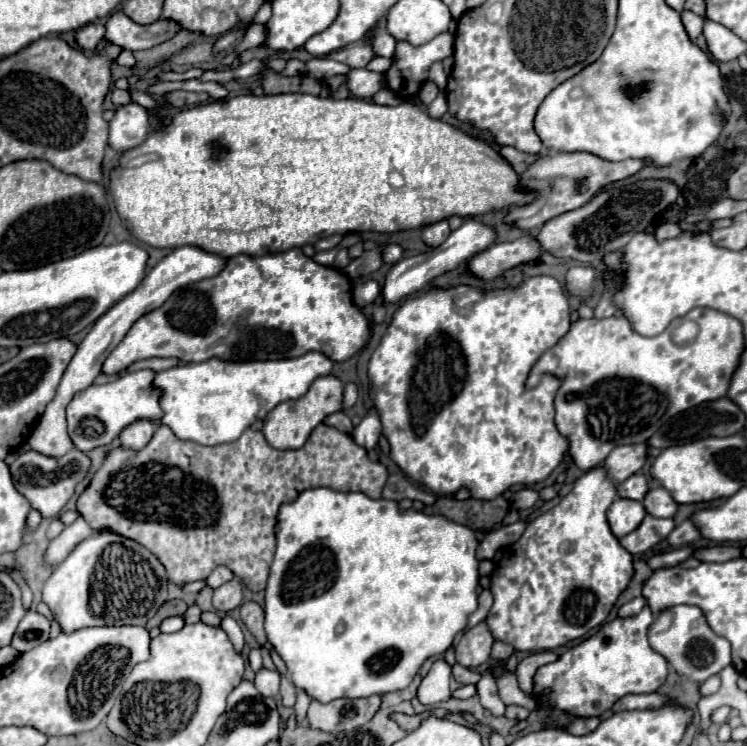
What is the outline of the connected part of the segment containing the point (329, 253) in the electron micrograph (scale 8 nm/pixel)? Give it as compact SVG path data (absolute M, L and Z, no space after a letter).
M337 248L325 250L325 252L317 252L317 254L313 256L313 260L315 260L317 264L321 264L321 266L333 266L333 264L335 264L335 256L337 256Z

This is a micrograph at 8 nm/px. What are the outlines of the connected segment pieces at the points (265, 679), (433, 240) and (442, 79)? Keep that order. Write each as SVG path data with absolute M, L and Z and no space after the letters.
M261 668L255 676L255 686L259 688L259 692L263 696L275 696L279 692L279 672L273 672L273 670L267 670L267 668Z
M441 220L441 222L437 222L437 224L431 224L431 226L427 226L427 228L423 228L423 242L427 244L427 246L431 246L431 248L435 248L435 246L439 246L439 244L443 244L443 240L447 240L447 234L449 234L451 230L449 230L449 224L447 224L447 220Z
M435 62L435 64L431 66L431 70L429 70L429 80L433 80L441 90L445 88L445 84L447 84L447 74L443 72L443 64L441 64L441 62Z

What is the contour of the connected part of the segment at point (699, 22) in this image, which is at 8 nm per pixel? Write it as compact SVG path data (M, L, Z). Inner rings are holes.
M689 10L681 12L681 18L683 18L683 26L685 26L691 42L695 42L697 36L703 32L703 18L697 16L695 12L689 12Z

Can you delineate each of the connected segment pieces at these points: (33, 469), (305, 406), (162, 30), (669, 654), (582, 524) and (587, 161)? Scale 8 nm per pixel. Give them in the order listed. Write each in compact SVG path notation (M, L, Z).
M29 450L25 454L19 454L17 460L9 466L15 488L29 500L31 508L41 512L43 518L55 518L65 508L67 500L73 496L75 484L87 474L87 468L89 458L79 450L71 450L61 458L49 458L35 450Z
M319 376L313 380L309 386L307 394L303 394L297 400L287 400L277 404L263 420L263 434L267 442L277 448L277 450L287 450L287 448L301 448L305 440L309 438L311 430L323 422L333 412L343 410L343 382L337 376Z
M123 12L111 14L105 24L105 40L125 50L147 50L155 44L161 44L173 38L179 32L179 26L171 20L159 20L149 26L135 24Z
M673 606L659 614L649 628L649 644L675 668L677 674L687 676L695 682L705 682L721 668L731 664L731 644L727 638L717 636L705 622L703 612L697 606Z
M597 466L585 472L555 508L529 522L515 544L505 548L501 562L491 574L491 594L495 602L489 610L487 624L495 640L509 642L515 650L523 652L553 650L603 624L617 596L633 576L633 558L613 536L605 518L605 512L615 498L617 484L611 482L605 466Z
M549 152L541 156L537 162L533 162L523 174L521 174L521 186L529 190L539 190L539 196L533 204L525 204L519 208L509 208L507 222L511 222L515 228L523 230L537 230L547 220L571 212L575 208L581 208L591 200L593 194L597 194L603 186L629 178L637 174L645 166L645 160L641 158L629 158L621 162L609 162L589 152Z

